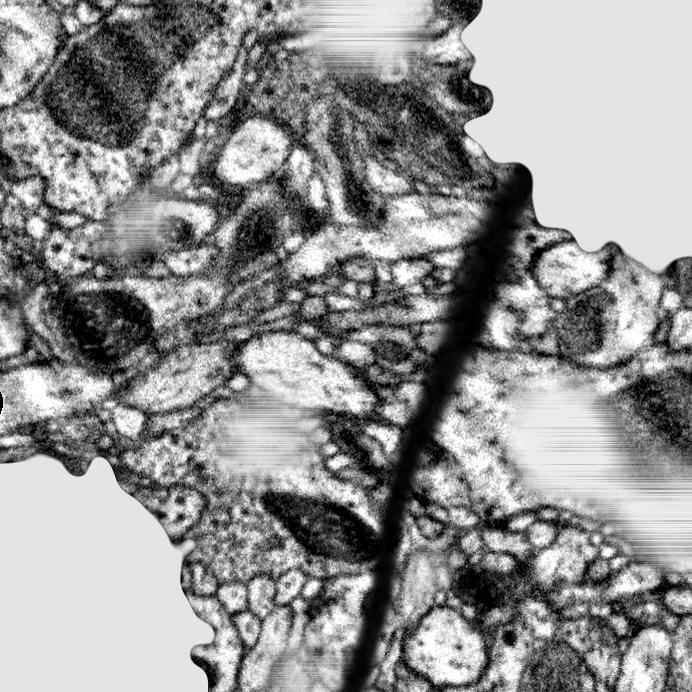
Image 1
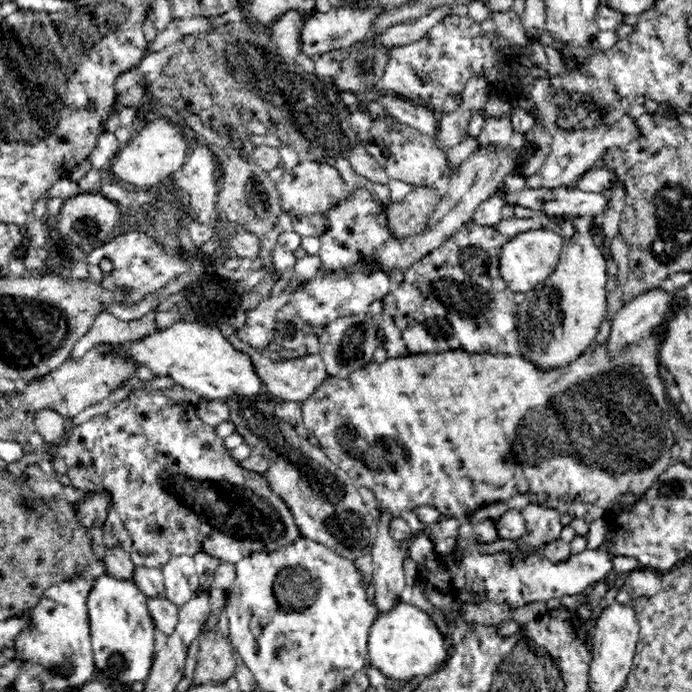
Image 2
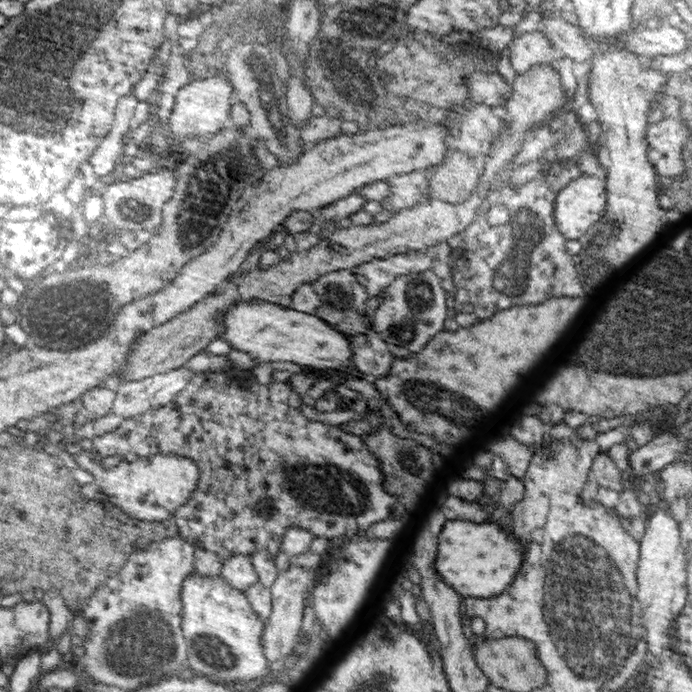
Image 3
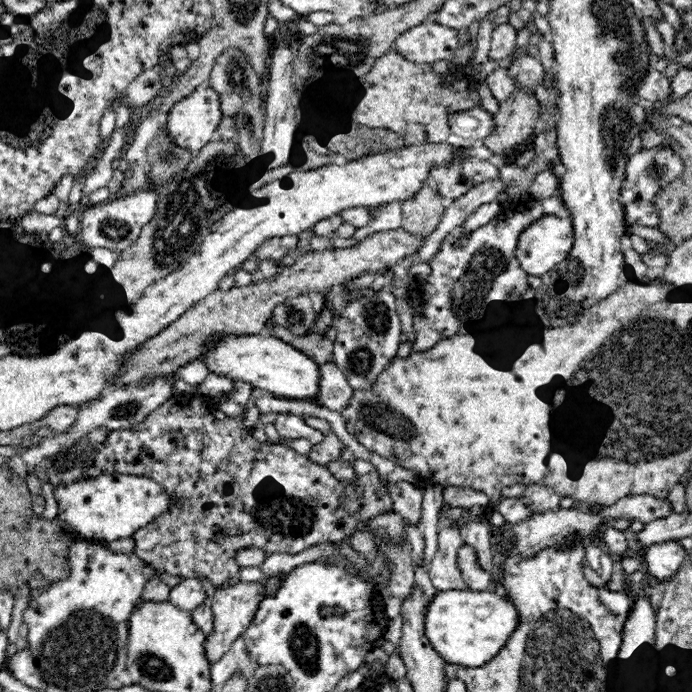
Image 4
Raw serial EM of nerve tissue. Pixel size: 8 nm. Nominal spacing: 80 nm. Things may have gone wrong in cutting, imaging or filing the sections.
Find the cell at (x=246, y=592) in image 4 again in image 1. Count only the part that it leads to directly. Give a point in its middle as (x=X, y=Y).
(x=254, y=675)

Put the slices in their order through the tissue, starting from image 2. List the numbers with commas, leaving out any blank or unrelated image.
2, 1, 3, 4

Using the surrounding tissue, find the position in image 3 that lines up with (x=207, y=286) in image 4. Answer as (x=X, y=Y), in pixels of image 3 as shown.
(x=239, y=263)

